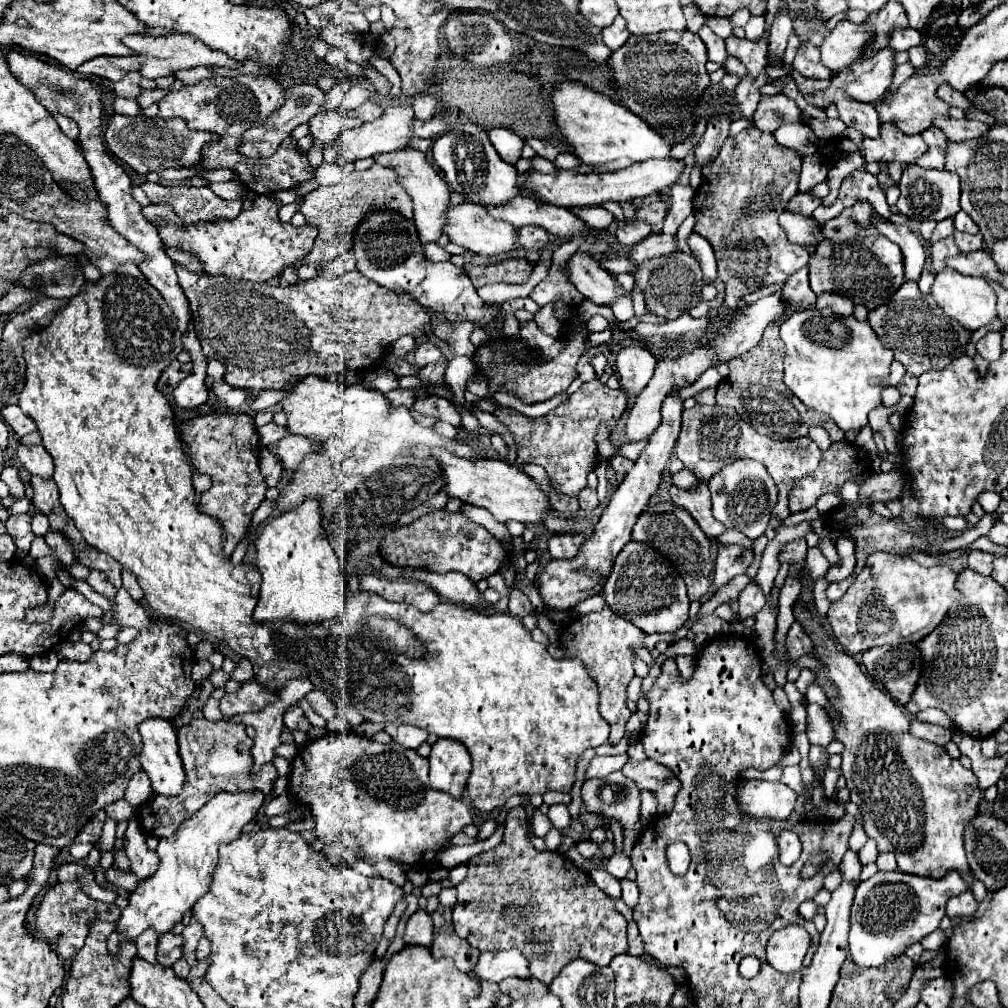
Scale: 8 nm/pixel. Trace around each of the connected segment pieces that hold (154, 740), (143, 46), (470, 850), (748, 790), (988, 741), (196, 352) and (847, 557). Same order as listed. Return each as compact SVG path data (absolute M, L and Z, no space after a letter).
M147 719L139 725L139 733L143 737L143 751L141 751L141 765L143 771L149 775L153 785L153 797L165 795L165 797L177 797L185 787L185 769L179 755L179 743L177 743L177 731L173 729L171 721L165 719Z
M129 35L129 37L123 39L123 43L129 49L133 49L137 55L143 57L143 67L139 69L139 73L143 77L149 77L149 79L157 79L157 77L165 77L165 75L175 75L177 71L193 69L193 67L199 67L199 65L237 69L237 67L241 67L245 63L245 61L233 61L233 59L229 59L229 55L223 55L223 51L209 49L205 43L193 39L191 35L167 35L167 37Z
M499 825L495 832L487 841L481 841L473 844L462 846L450 846L442 853L438 854L436 859L447 870L453 869L463 862L466 862L469 857L473 857L484 851L495 848L501 843L503 838L504 825Z
M749 779L749 781L741 781L737 791L739 791L737 797L741 811L757 819L763 817L787 819L797 799L797 793L781 781L771 783L771 781Z
M993 736L981 740L981 754L985 759L995 758L998 744Z
M192 316L189 323L189 335L183 335L183 345L185 345L185 349L191 353L191 365L193 365L193 369L191 369L191 373L175 387L173 399L175 399L175 403L177 403L179 407L183 407L183 409L193 409L193 407L199 407L201 403L207 401L209 383L207 383L207 357L201 353L201 345L197 343L197 335L195 335L195 331L193 331Z
M847 535L837 537L837 553L839 553L839 563L831 565L829 571L825 573L825 579L829 583L833 581L843 581L855 571L855 545Z

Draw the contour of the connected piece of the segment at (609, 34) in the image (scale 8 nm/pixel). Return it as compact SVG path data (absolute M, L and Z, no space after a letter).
M615 17L615 21L609 27L603 29L603 43L611 51L617 51L627 39L629 39L629 31L625 27L625 19L623 17Z

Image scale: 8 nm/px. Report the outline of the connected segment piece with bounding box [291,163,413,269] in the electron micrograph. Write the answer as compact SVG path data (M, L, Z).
M373 163L373 167L367 171L353 171L337 185L313 189L299 203L299 213L303 213L303 217L307 219L309 225L317 227L319 237L317 237L313 249L305 257L297 259L291 267L297 269L301 265L325 265L325 263L333 261L337 255L341 255L343 251L349 251L351 243L353 243L353 233L355 233L353 227L363 219L365 213L369 213L369 209L375 209L375 207L399 211L407 219L413 217L411 199L405 193L405 189L399 187L395 171L391 167L383 167L379 163Z

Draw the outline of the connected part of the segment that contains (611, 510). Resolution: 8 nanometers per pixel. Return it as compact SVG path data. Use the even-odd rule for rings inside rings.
M673 389L661 405L661 425L657 427L657 431L653 431L653 435L649 435L645 449L639 453L635 465L627 471L623 483L613 493L609 505L605 507L601 519L595 525L593 535L585 539L583 547L579 549L579 555L575 555L573 559L551 559L545 565L545 569L539 573L537 589L547 609L567 611L577 603L581 603L583 599L601 593L605 585L605 577L609 575L615 557L625 547L625 543L629 543L635 519L645 509L649 497L655 493L661 473L671 459L681 429L681 413L683 413L683 399L679 397L679 389Z

